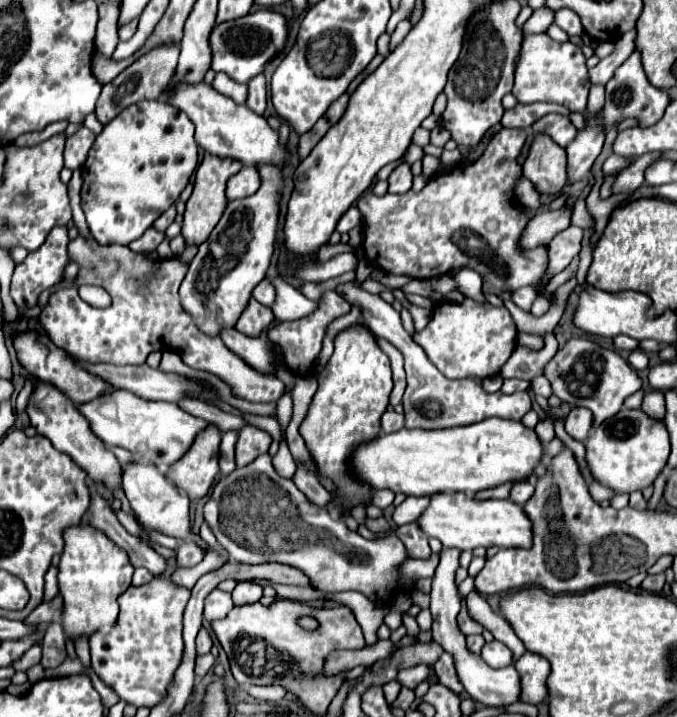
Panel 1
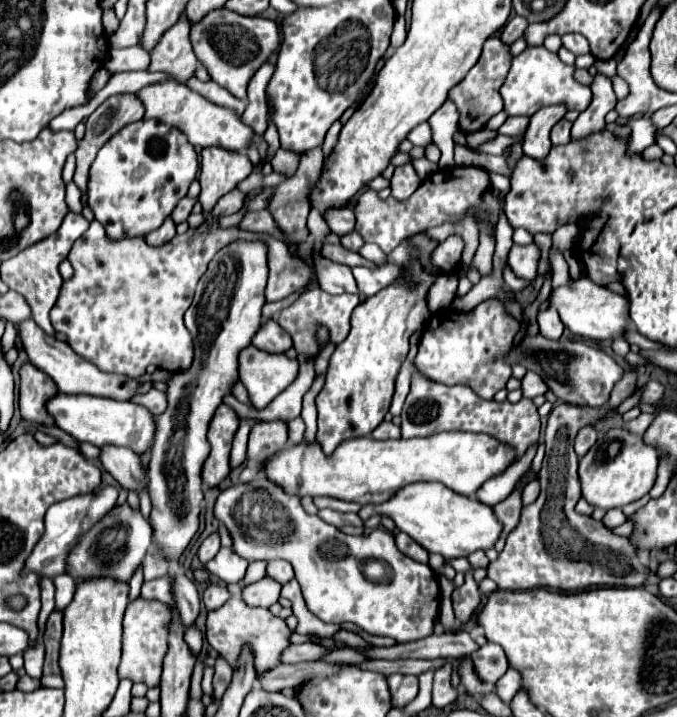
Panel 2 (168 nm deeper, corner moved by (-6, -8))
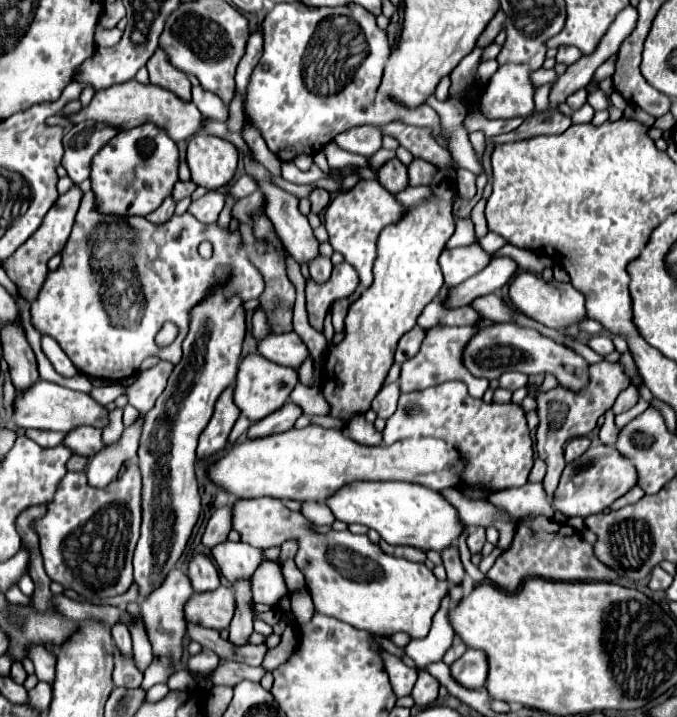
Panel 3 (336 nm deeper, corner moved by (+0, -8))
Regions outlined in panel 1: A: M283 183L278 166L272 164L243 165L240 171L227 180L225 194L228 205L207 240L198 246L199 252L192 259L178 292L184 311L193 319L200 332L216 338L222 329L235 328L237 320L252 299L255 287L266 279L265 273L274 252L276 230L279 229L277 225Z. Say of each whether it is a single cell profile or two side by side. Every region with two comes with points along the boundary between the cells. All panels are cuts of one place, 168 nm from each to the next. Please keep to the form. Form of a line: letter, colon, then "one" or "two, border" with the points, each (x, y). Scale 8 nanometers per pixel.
A: two, border (256, 166), (255, 168), (260, 178), (258, 188), (248, 196), (228, 202)

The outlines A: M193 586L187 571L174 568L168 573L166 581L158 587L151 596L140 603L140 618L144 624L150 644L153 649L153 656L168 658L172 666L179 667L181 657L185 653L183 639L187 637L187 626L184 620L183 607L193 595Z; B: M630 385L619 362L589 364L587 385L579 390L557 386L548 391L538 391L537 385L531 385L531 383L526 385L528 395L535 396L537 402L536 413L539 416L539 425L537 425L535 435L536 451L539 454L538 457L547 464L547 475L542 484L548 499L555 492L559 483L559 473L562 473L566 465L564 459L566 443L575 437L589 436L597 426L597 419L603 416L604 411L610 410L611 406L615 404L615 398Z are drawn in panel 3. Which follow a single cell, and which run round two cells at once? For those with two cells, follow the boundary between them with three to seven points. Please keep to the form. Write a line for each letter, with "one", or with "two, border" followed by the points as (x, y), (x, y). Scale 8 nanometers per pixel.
A: one
B: one

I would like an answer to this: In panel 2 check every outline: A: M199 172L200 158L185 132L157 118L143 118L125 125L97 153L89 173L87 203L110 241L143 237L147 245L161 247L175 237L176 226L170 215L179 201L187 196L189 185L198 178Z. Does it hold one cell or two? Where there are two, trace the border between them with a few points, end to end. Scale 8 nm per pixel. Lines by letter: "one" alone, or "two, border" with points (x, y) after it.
A: two, border (169, 216), (157, 227), (144, 238)

